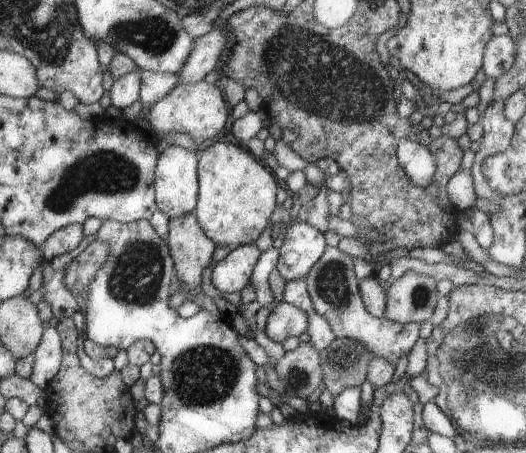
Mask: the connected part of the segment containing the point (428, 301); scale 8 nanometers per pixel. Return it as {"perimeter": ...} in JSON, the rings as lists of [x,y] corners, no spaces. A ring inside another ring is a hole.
{"perimeter":[[[406,272],[397,278],[391,285],[386,286],[387,304],[383,317],[398,323],[419,323],[420,325],[431,318],[435,305],[440,298],[437,292],[439,281],[432,276]]]}

